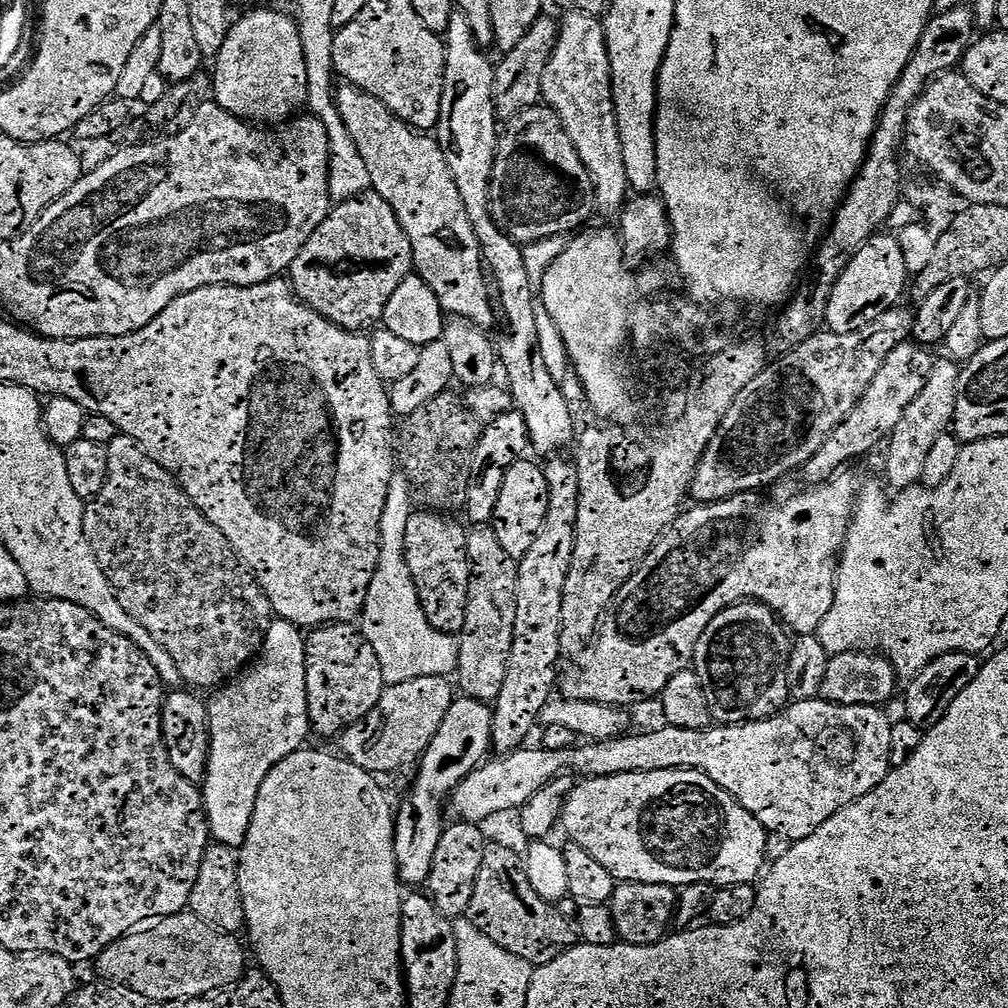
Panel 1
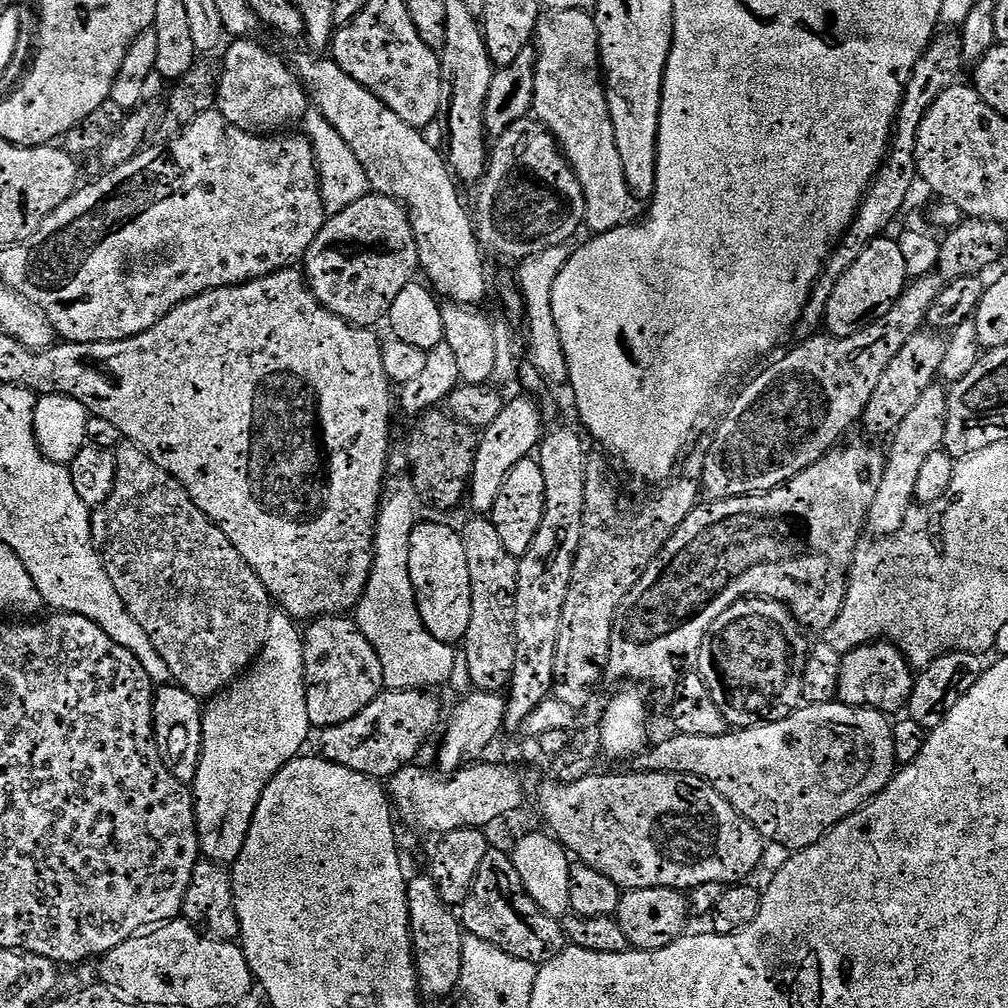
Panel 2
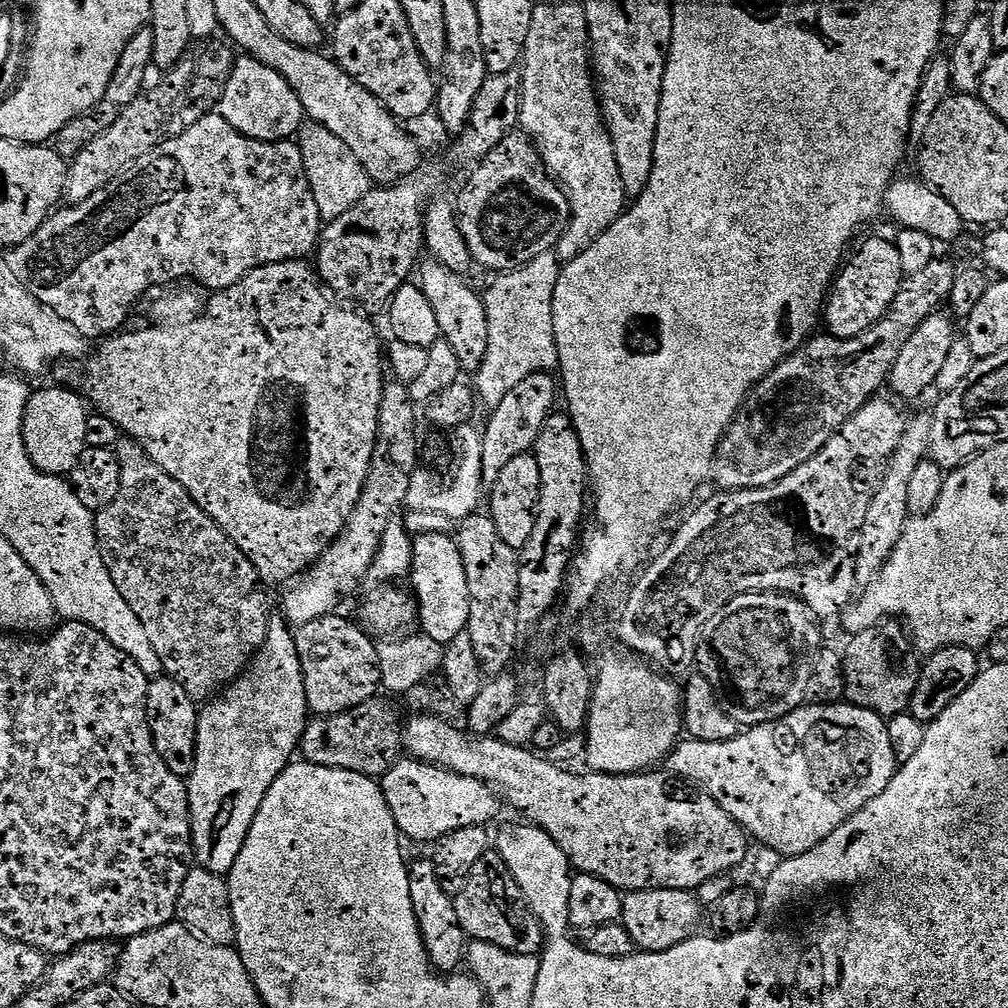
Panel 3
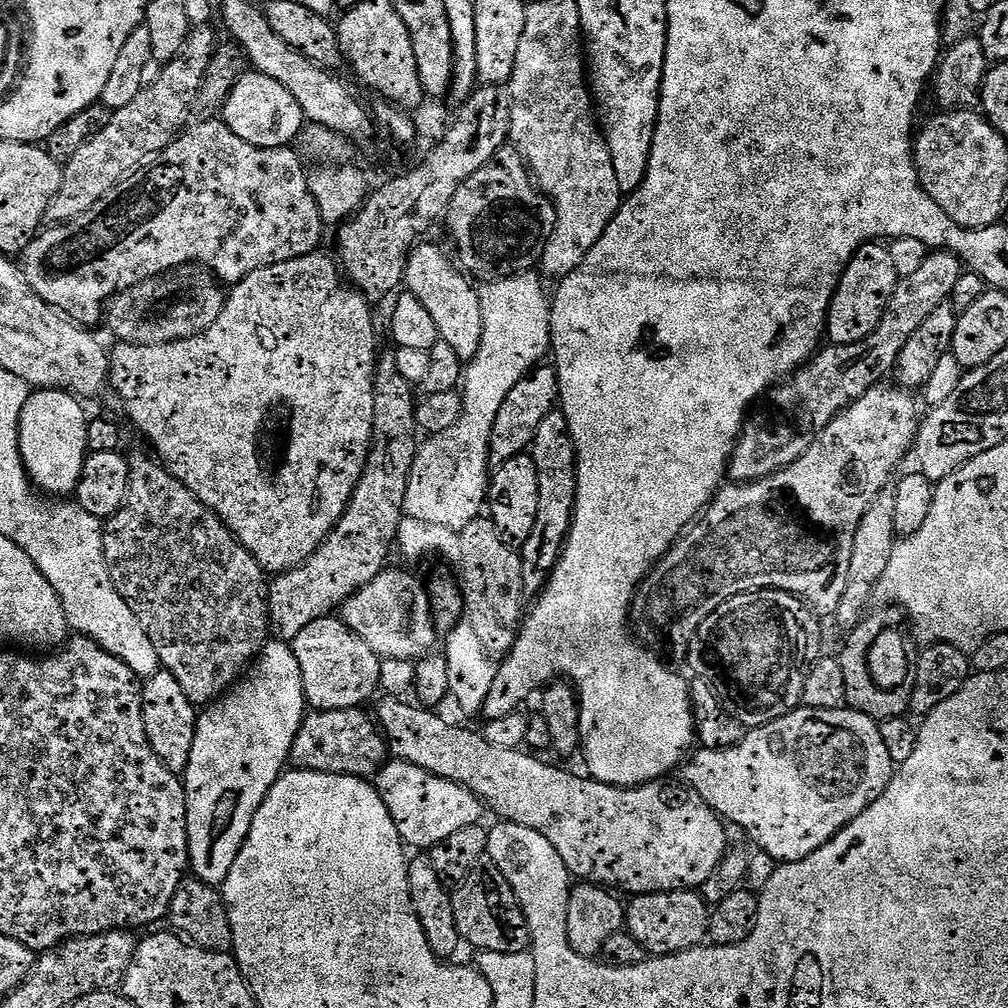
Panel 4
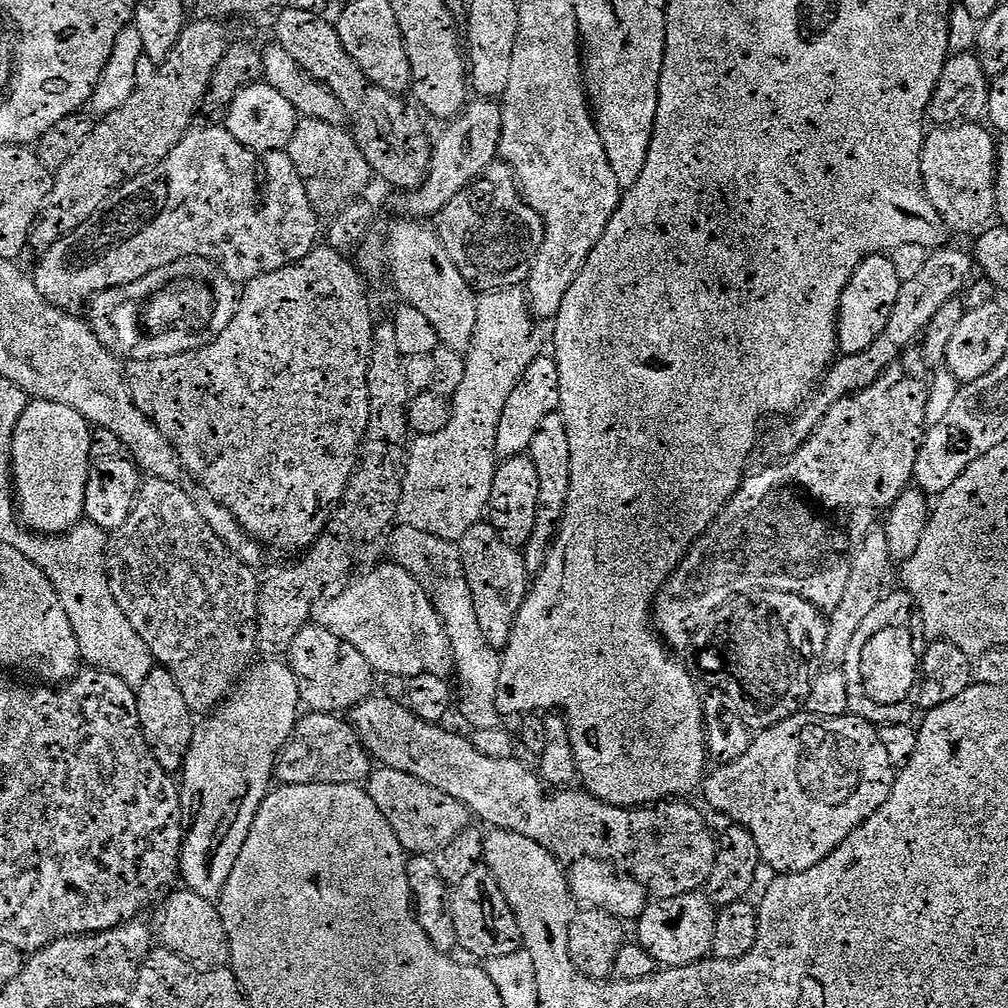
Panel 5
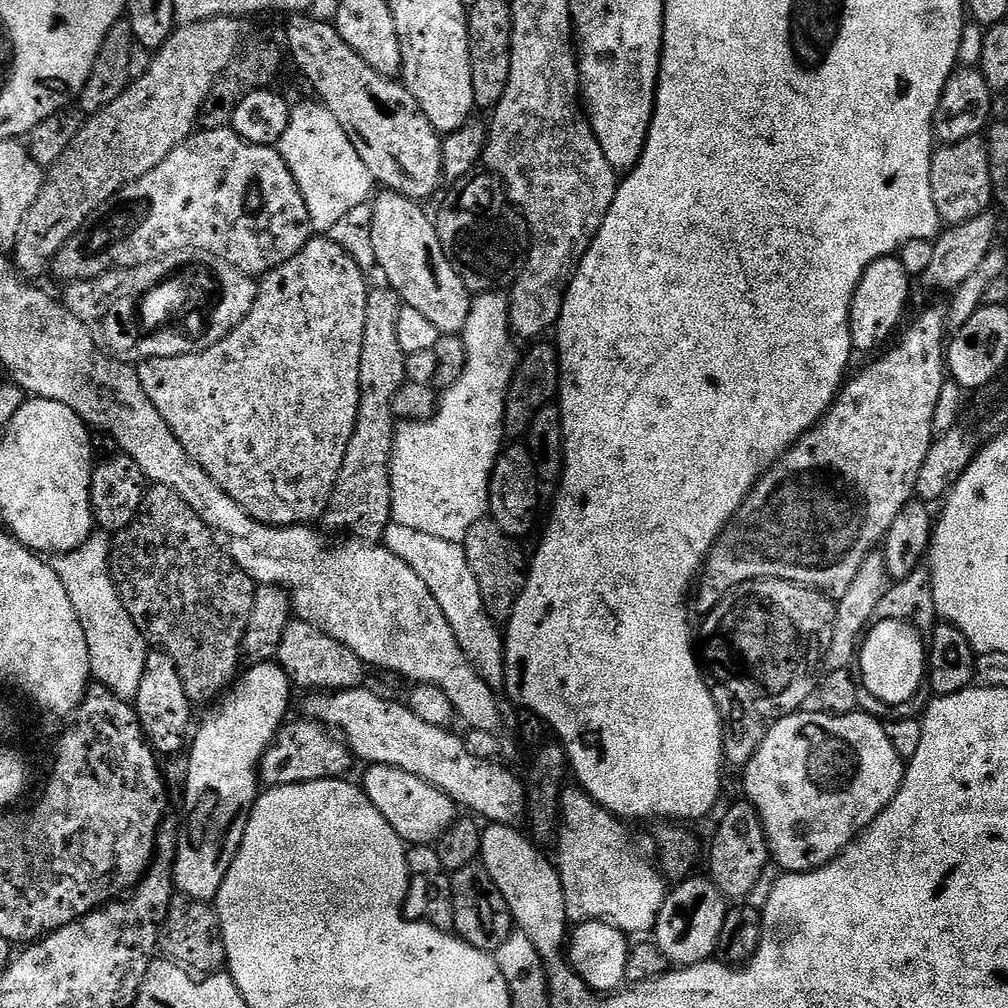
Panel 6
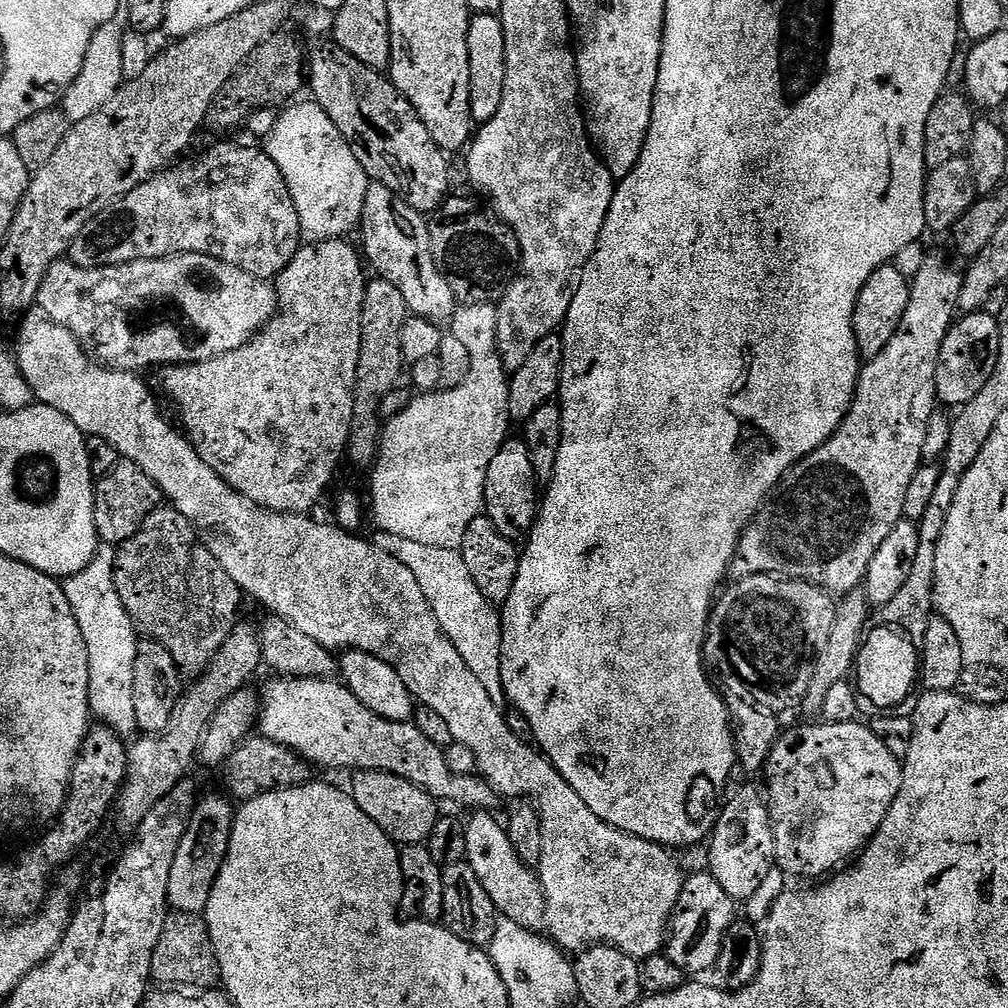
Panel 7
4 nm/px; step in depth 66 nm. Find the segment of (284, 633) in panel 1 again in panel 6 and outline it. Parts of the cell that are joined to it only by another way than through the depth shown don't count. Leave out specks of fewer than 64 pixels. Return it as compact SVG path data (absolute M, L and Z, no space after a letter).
M256 662L251 667L249 672L239 673L235 683L219 697L221 700L205 714L187 749L188 781L184 792L192 813L184 832L182 828L178 836L172 878L175 891L192 902L216 899L240 848L238 825L256 802L260 759L277 739L276 731L288 712L288 699L294 693L294 685L279 663Z

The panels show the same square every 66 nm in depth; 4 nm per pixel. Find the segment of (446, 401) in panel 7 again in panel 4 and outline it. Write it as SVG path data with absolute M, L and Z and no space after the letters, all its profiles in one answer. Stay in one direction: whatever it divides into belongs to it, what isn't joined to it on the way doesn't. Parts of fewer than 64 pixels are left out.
M535 271L517 272L515 276L507 276L501 280L490 280L479 285L480 305L482 306L482 346L478 348L478 354L474 359L467 361L462 377L462 397L463 404L461 406L461 416L455 422L454 426L443 430L442 433L429 435L425 444L424 441L417 447L416 457L412 463L412 477L408 480L409 486L412 488L412 509L407 515L418 518L422 522L434 522L437 526L446 526L452 528L457 534L461 532L470 522L481 519L482 513L486 508L488 499L488 485L490 483L490 461L488 459L488 451L490 450L490 438L494 430L494 418L498 418L498 410L502 410L502 402L506 402L506 394L510 394L510 390L514 390L514 386L518 386L518 382L522 382L522 378L531 372L533 368L541 363L540 360L545 355L549 355L552 346L552 306L550 303L550 292L544 289L545 281L539 275L536 277Z

